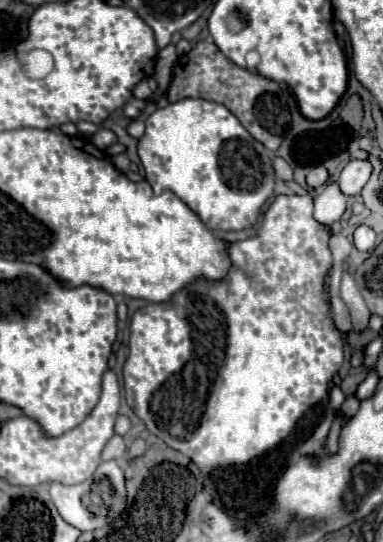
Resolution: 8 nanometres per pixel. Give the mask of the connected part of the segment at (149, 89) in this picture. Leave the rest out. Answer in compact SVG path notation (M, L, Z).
M149 77L149 79L139 81L139 83L135 85L135 89L133 89L133 97L147 101L147 99L155 93L155 89L157 89L157 83L155 83L155 79L153 79L153 77Z

